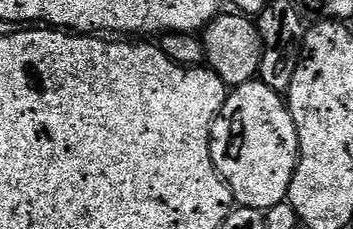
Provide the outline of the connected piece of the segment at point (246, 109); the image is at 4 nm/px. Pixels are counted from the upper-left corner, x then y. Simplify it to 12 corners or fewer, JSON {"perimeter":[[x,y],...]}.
{"perimeter":[[261,80],[233,87],[210,133],[238,206],[287,201],[298,129]]}

